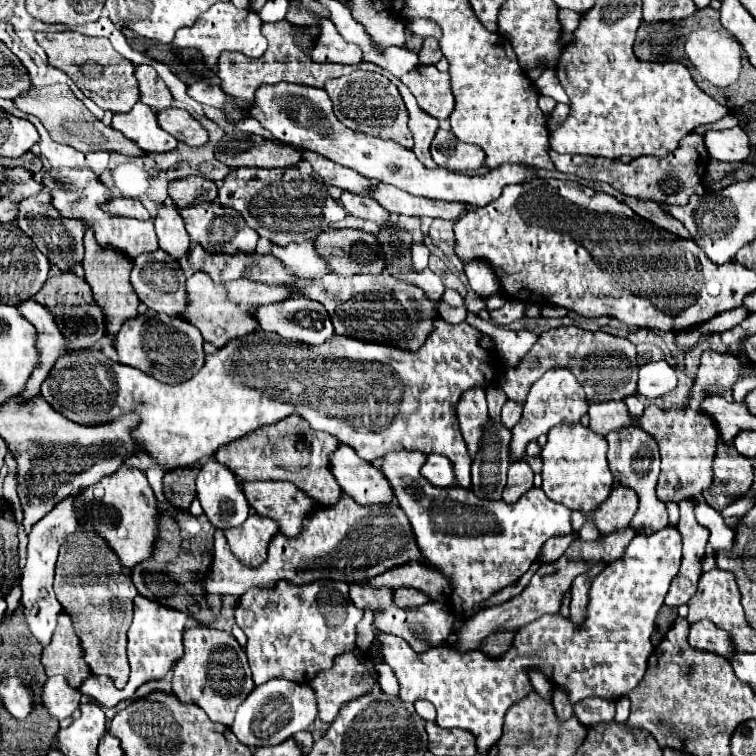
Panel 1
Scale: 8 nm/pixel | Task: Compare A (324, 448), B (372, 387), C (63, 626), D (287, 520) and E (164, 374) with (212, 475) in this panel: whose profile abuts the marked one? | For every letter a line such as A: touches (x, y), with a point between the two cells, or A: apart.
A: touches (228, 468)
B: touches (204, 460)
C: apart
D: touches (244, 494)
E: apart

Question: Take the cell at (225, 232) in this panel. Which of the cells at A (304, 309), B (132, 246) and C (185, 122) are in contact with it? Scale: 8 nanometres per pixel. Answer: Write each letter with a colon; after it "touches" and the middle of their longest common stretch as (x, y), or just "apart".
A: apart
B: apart
C: apart

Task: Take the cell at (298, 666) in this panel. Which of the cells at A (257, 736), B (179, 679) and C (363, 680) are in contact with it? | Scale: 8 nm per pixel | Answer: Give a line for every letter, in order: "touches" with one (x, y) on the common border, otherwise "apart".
A: touches (285, 679)
B: touches (249, 667)
C: touches (330, 667)

